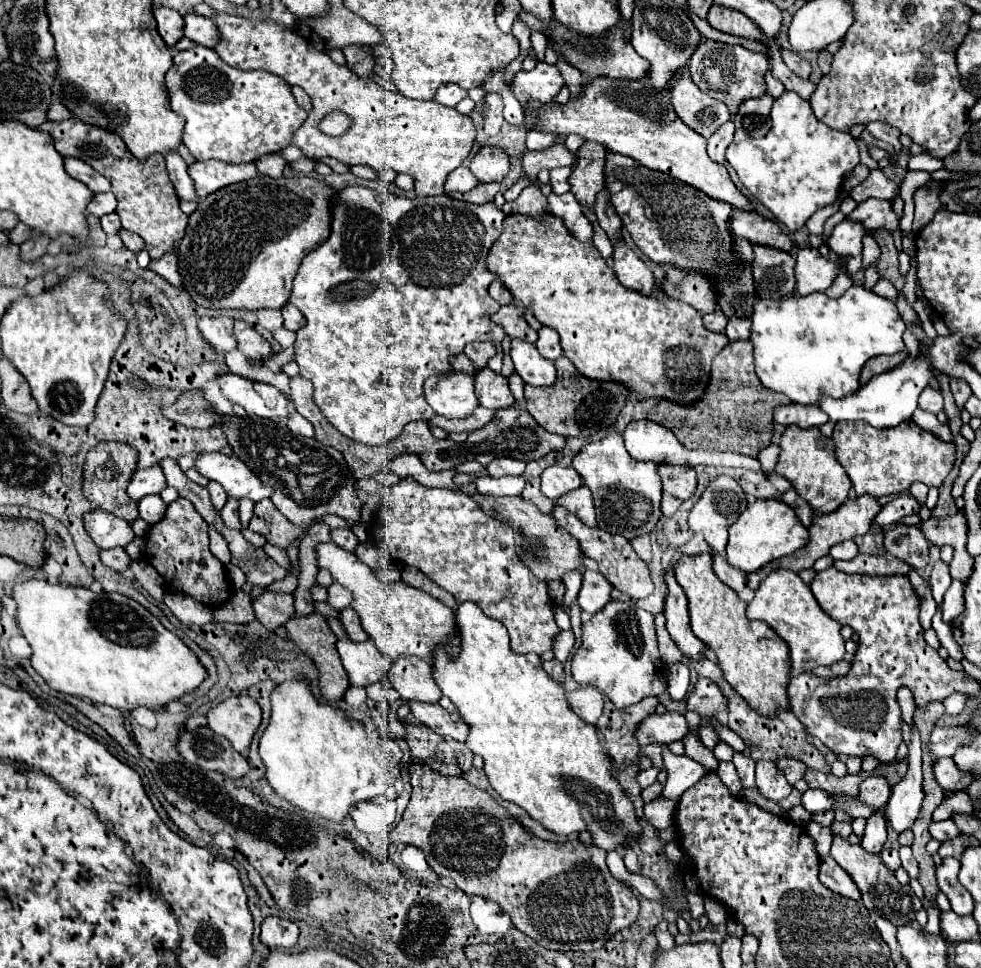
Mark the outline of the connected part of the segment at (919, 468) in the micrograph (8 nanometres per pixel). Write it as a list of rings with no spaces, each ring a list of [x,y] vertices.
[[[913,420],[887,429],[873,428],[863,421],[842,421],[833,430],[835,454],[849,474],[857,494],[897,496],[909,492],[913,482],[939,488],[955,464],[955,444],[923,430]]]

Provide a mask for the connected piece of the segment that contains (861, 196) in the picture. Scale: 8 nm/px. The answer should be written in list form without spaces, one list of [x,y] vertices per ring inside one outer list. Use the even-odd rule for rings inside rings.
[[[871,170],[867,180],[851,190],[851,198],[855,202],[863,202],[867,198],[895,200],[895,196],[899,196],[899,186],[893,180],[889,180],[881,170]]]

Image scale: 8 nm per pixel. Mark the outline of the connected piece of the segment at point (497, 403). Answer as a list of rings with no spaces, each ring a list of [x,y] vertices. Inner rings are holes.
[[[483,368],[475,372],[473,378],[475,378],[475,394],[483,408],[497,410],[497,408],[505,408],[513,404],[513,396],[509,392],[507,378],[503,378],[501,374],[489,368]]]

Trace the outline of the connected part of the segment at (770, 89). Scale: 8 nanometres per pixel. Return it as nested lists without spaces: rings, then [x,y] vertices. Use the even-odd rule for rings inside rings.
[[[770,70],[765,73],[765,81],[767,84],[767,93],[774,99],[777,99],[785,90],[783,84],[775,79]]]

